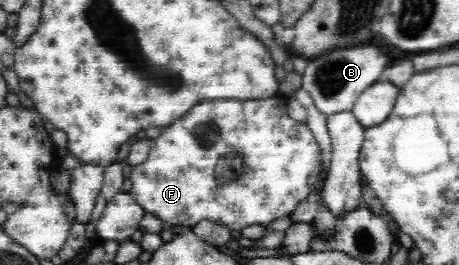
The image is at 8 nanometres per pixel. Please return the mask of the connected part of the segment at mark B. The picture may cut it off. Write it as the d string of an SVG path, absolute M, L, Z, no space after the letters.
M355 44L353 47L333 49L307 60L301 86L311 95L318 113L328 117L333 113L351 111L359 95L379 80L385 66L387 66L387 56L371 44L365 46Z

